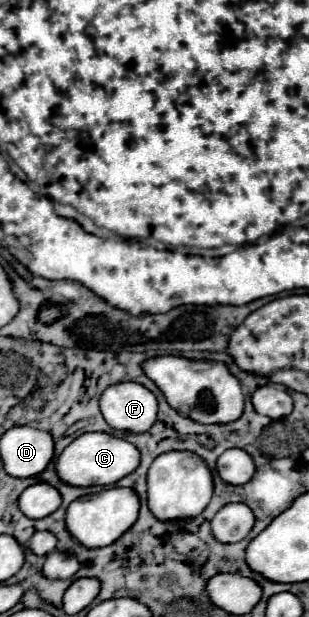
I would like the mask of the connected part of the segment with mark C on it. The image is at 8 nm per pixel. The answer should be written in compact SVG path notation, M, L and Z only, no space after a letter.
M83 433L55 461L57 477L71 487L91 487L91 485L113 485L125 475L139 467L139 451L125 439L111 437L107 433Z

